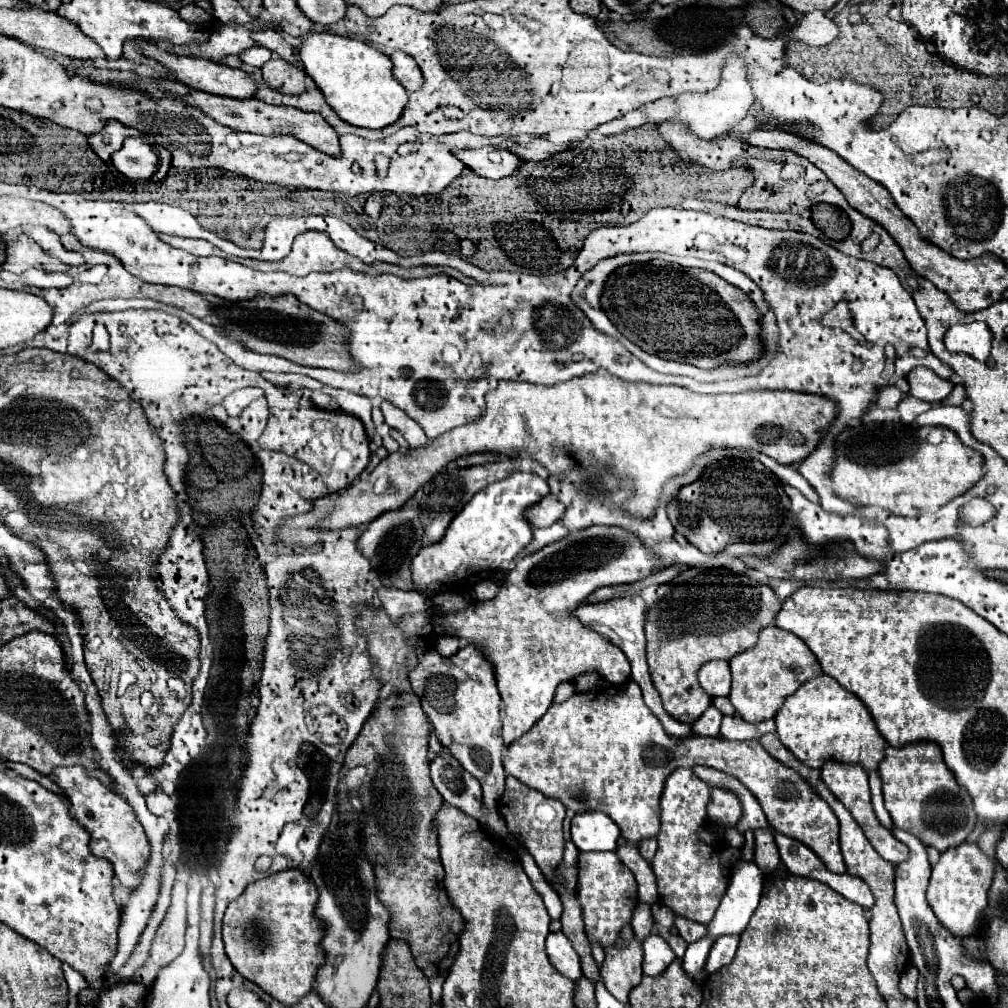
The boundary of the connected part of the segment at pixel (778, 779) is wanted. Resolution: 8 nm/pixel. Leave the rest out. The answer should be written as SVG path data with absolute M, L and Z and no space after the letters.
M634 681L628 685L610 685L604 689L594 689L588 693L574 693L564 703L552 703L546 715L528 731L524 737L516 739L508 747L508 755L504 759L504 769L508 775L516 777L528 787L542 791L546 797L558 799L568 811L572 813L590 813L602 811L606 813L620 829L620 835L626 839L626 847L620 847L618 857L628 869L634 873L638 883L638 901L640 903L656 903L656 877L650 869L650 863L640 855L638 843L648 837L656 837L660 831L660 793L666 777L678 767L692 767L692 765L708 765L718 771L724 771L736 777L746 789L758 799L770 827L782 835L798 839L806 847L810 847L824 865L834 873L844 873L844 861L840 855L838 845L838 819L834 817L832 809L814 793L812 785L800 777L782 761L770 757L766 749L756 741L728 741L718 737L688 737L688 739L672 739L666 737L662 723L650 713L650 709L642 701L642 693Z

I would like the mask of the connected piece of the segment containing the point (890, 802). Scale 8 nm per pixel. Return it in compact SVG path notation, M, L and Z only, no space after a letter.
M914 743L902 749L888 745L878 773L884 783L884 805L894 825L916 835L926 847L944 853L950 847L962 845L966 835L974 829L976 813L970 795L954 781L954 775L946 769L942 753L934 743Z

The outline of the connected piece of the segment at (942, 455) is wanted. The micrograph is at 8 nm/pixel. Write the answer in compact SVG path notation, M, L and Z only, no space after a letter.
M866 423L858 427L848 427L836 437L834 443L834 467L832 467L832 487L836 497L852 505L876 505L888 513L902 517L918 517L924 511L938 511L950 499L966 493L982 475L984 459L978 451L964 447L956 433L944 431L944 439L938 445L930 445L920 437L920 429L904 423Z

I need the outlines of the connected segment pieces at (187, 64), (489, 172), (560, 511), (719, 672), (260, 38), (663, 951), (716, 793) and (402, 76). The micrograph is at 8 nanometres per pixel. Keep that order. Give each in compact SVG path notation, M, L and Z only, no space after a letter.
M142 41L142 51L148 57L154 57L162 65L166 65L180 83L184 83L192 89L212 93L212 95L232 97L232 99L252 99L254 93L258 93L258 83L254 81L254 77L250 73L246 73L242 69L232 69L232 67L226 67L222 63L214 63L214 61L208 61L208 59L198 59L198 57L176 57L168 51L158 49L154 43L150 45L150 41Z
M480 147L480 149L454 149L454 157L458 157L470 171L488 179L502 179L512 175L516 167L522 163L508 149L498 147Z
M548 495L540 503L526 509L526 519L532 527L550 527L552 523L564 517L564 511L566 507L554 495Z
M710 661L700 667L698 683L710 697L726 697L730 693L728 661Z
M266 29L266 31L256 31L256 41L262 45L262 47L268 47L270 51L274 51L278 57L290 61L296 65L296 59L294 59L294 47L288 45L282 35L274 29Z
M650 933L644 939L644 975L660 975L674 959L674 951L658 933Z
M712 787L712 801L708 805L708 817L720 825L736 825L742 815L738 797L732 791Z
M394 49L390 53L390 61L392 61L392 75L394 79L406 89L406 91L416 91L422 85L422 73L416 65L416 61L402 53L400 49Z

